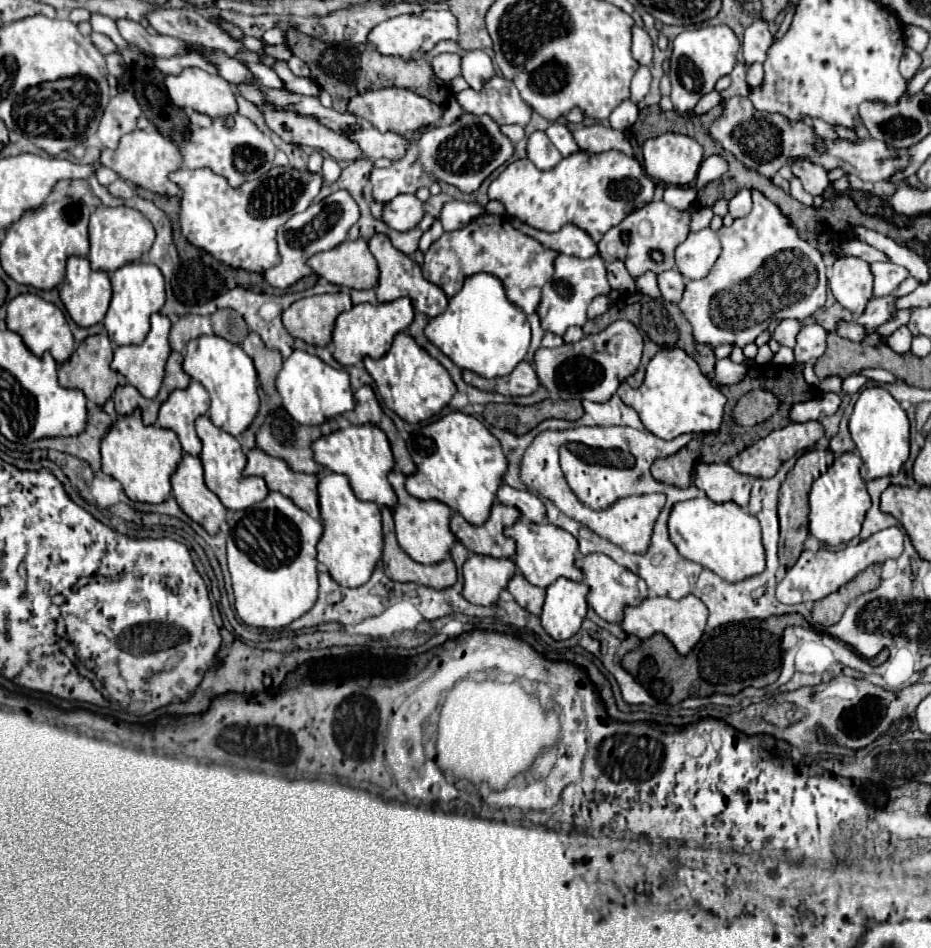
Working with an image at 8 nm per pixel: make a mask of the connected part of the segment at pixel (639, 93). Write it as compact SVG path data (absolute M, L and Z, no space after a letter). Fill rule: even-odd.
M639 67L635 77L633 77L633 83L631 83L631 101L637 105L643 101L643 97L647 95L649 91L649 85L651 85L651 71L649 67Z

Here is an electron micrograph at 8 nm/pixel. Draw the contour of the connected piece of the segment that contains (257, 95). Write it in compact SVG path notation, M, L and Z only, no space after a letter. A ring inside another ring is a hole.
M255 83L233 85L233 89L235 89L241 97L245 97L247 101L251 101L251 103L263 113L263 119L265 119L267 127L269 127L275 135L279 135L279 139L281 139L283 143L289 143L289 145L307 145L307 147L313 147L313 149L323 149L323 151L327 151L333 159L349 159L349 161L353 161L353 159L363 157L361 149L359 149L355 143L351 143L349 139L345 139L345 137L333 133L331 129L325 129L325 125L321 125L319 121L313 121L313 117L301 117L297 111L277 109L275 105L269 105L269 101L265 101L261 89L259 89Z

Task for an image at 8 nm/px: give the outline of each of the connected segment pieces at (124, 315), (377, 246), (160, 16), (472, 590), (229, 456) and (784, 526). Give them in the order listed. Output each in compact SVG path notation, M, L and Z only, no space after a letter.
M133 261L115 269L109 277L113 285L113 299L105 315L105 329L109 333L109 339L115 345L139 345L149 333L151 313L157 313L165 303L163 273L151 263Z
M377 233L377 235L373 237L373 241L369 239L369 249L371 249L373 257L377 259L379 271L381 271L381 275L379 275L379 285L377 285L377 299L379 299L381 303L383 303L383 301L395 301L395 299L399 299L399 297L409 297L409 299L413 301L415 311L421 311L421 313L429 315L431 319L437 317L439 313L443 313L443 311L447 309L449 299L447 299L445 291L443 291L441 287L433 285L431 281L427 281L427 279L423 277L423 273L421 273L421 267L419 267L409 255L401 253L399 249L395 249L387 235Z
M155 7L145 13L145 19L155 27L157 33L179 37L191 43L199 43L211 49L221 49L223 53L229 53L233 57L235 53L249 51L249 53L259 53L261 41L253 37L243 37L243 41L231 39L219 25L211 23L209 19L201 17L193 9L161 9Z
M471 555L463 565L463 597L475 605L493 605L513 575L513 559Z
M207 415L197 417L195 427L197 427L199 439L203 441L203 451L199 457L201 457L203 467L205 467L205 483L221 499L221 503L227 509L239 511L239 509L247 509L249 505L253 505L257 501L263 501L269 493L265 481L261 477L243 477L243 467L247 463L247 457L241 449L239 439L225 433L223 429L217 429Z
M807 451L803 453L795 467L787 473L787 481L781 491L781 501L779 501L779 511L781 511L781 533L789 533L789 539L783 537L783 553L779 559L789 559L797 557L799 551L803 551L803 541L807 539L807 517L809 517L809 491L813 483L813 469L817 465L817 453Z

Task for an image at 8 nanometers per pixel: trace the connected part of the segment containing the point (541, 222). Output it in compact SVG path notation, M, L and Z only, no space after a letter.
M577 151L549 171L539 171L529 159L511 163L491 183L489 199L503 203L509 215L531 227L551 233L573 223L599 243L613 225L647 205L653 199L653 191L653 179L643 171L641 163L633 155L625 155L621 151Z

